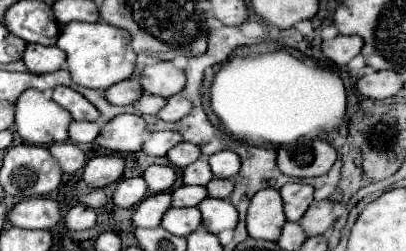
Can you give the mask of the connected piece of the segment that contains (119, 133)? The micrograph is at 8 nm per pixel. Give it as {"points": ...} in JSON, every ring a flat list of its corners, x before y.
{"points":[[117,115,101,127,95,143,109,151,133,153,141,151,145,133,147,125,139,115]]}

